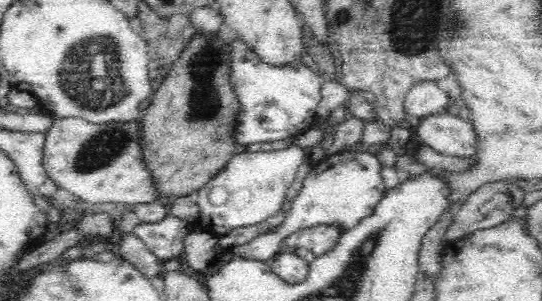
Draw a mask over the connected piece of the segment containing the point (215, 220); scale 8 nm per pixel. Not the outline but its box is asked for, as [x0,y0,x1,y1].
[197,145,308,236]

